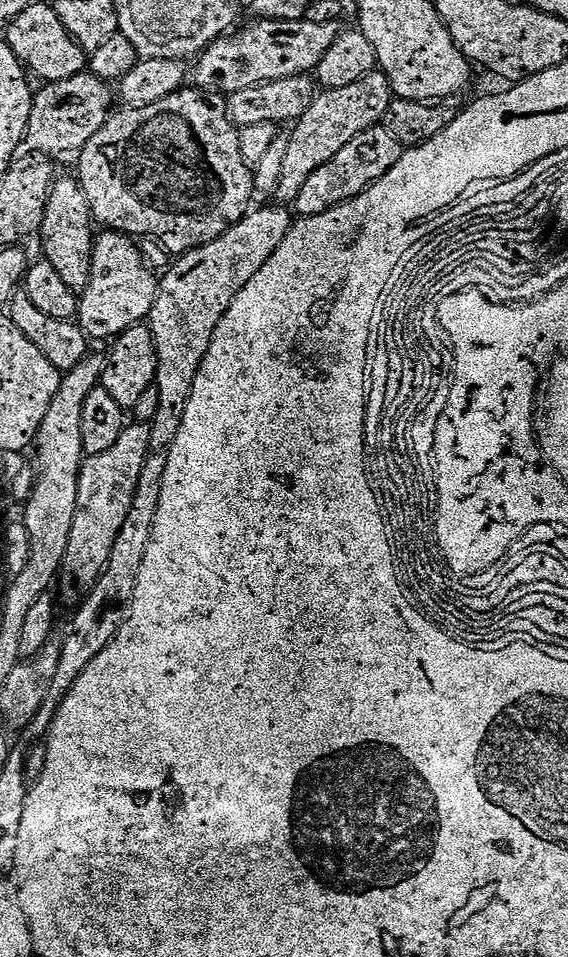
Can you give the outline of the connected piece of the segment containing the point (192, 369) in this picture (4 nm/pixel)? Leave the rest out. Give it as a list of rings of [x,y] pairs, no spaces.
[[[280,204],[266,206],[258,210],[251,209],[238,223],[232,225],[216,239],[200,248],[194,248],[190,252],[183,253],[180,260],[168,273],[158,280],[156,300],[152,303],[150,313],[150,327],[152,329],[152,341],[156,347],[156,378],[154,381],[154,396],[156,392],[156,413],[150,419],[150,442],[148,454],[144,458],[144,472],[163,473],[165,462],[168,459],[168,451],[172,443],[176,441],[176,435],[180,429],[180,422],[184,417],[184,407],[190,396],[192,383],[198,374],[198,370],[204,361],[204,353],[208,351],[208,343],[212,340],[212,333],[216,331],[218,322],[226,314],[226,310],[232,304],[232,299],[244,289],[246,282],[254,278],[254,274],[265,262],[271,258],[275,250],[288,236],[294,220],[291,211]]]

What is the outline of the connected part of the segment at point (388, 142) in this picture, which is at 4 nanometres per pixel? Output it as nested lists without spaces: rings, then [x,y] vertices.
[[[376,126],[369,132],[357,131],[356,137],[342,150],[338,150],[336,157],[326,162],[314,174],[310,174],[306,184],[294,203],[297,217],[317,216],[336,204],[343,204],[352,200],[359,192],[365,192],[376,180],[383,180],[386,173],[392,171],[406,149],[383,126]]]

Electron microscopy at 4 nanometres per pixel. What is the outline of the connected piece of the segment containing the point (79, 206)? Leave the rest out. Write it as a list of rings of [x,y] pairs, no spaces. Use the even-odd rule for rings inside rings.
[[[60,179],[55,183],[53,190],[45,201],[43,213],[40,218],[40,227],[36,236],[40,242],[43,261],[51,266],[58,274],[63,286],[68,291],[81,293],[87,287],[90,279],[91,261],[88,259],[91,249],[95,243],[94,221],[90,212],[90,205],[82,193],[81,186],[77,179]],[[60,248],[68,252],[76,252],[76,256],[60,256]],[[64,268],[72,268],[72,272],[64,272]]]

